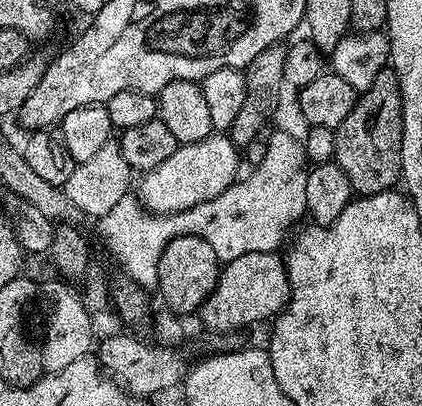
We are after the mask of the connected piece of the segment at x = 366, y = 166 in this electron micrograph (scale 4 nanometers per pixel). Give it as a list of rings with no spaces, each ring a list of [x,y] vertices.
[[[392,67],[379,70],[375,82],[357,97],[357,104],[336,128],[335,163],[347,174],[354,193],[370,196],[390,191],[401,180],[401,87]]]

